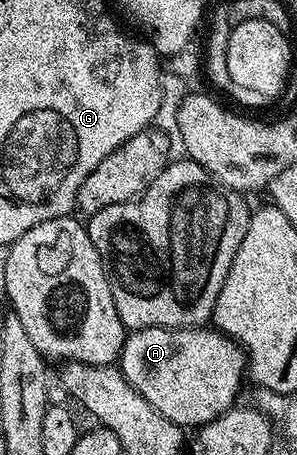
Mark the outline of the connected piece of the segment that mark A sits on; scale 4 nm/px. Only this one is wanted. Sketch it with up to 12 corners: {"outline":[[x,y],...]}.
{"outline":[[211,326],[133,331],[120,372],[170,421],[231,411],[246,352]]}

